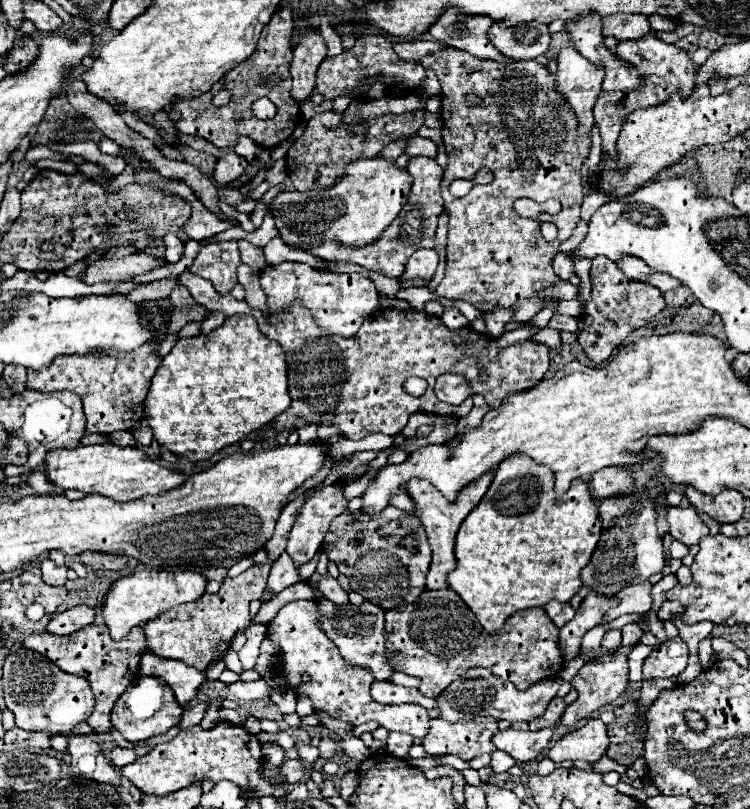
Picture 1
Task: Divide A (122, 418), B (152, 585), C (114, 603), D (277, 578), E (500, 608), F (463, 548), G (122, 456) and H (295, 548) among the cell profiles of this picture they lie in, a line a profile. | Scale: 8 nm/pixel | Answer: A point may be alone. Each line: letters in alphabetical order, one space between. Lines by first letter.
A
B C
D
E F
G
H

